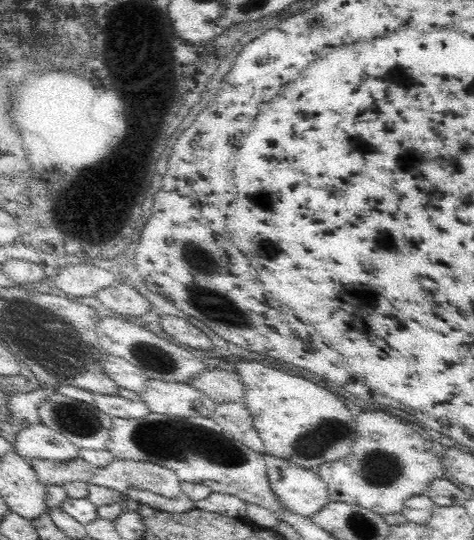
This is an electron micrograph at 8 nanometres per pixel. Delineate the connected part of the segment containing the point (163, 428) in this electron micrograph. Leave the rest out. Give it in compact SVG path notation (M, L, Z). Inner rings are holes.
M149 412L140 419L111 418L111 423L105 449L116 460L164 466L174 471L180 482L200 483L212 492L236 495L245 503L267 508L279 519L288 512L268 485L264 456L226 435L210 417L178 418Z

